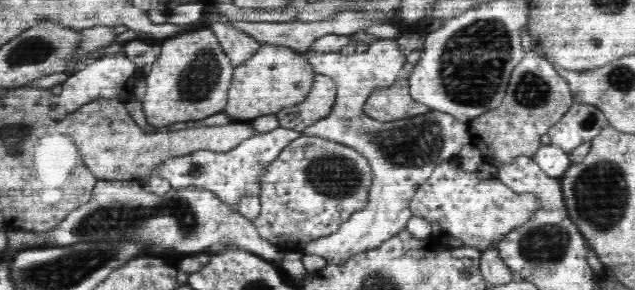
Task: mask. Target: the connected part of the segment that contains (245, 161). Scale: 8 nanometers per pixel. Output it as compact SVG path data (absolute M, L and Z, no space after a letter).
M277 127L267 133L256 133L253 137L241 141L236 148L215 153L208 149L197 150L189 155L181 157L171 157L167 161L157 165L153 173L143 175L139 178L139 186L147 187L148 181L153 176L161 176L169 181L172 189L185 189L185 187L196 187L197 189L206 189L213 195L216 195L228 207L239 211L239 201L245 195L254 195L260 197L261 193L261 171L265 169L271 161L275 161L277 156L286 145L297 139L301 132L293 129Z

